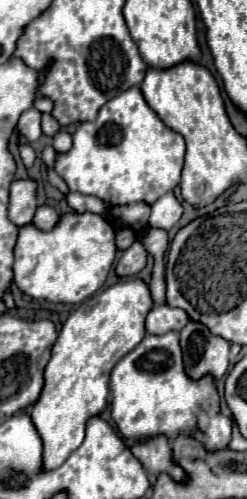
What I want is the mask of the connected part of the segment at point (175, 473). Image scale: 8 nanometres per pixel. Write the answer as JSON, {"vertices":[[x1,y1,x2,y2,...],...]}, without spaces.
{"vertices":[[150,438,150,442,132,442,132,454,142,462,148,472,168,472,174,480,184,480,186,474,180,466,172,462,172,448,168,438]]}

